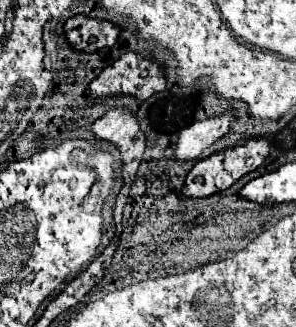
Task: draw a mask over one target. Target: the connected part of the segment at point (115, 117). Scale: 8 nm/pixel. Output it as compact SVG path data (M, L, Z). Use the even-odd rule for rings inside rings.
M115 107L107 111L103 117L99 117L93 125L91 131L105 141L111 141L113 145L119 147L121 151L121 163L123 164L123 189L117 197L113 217L117 231L121 231L121 215L123 215L123 205L129 199L129 189L135 183L135 175L139 169L139 163L143 161L145 155L145 135L139 127L137 115L127 109L127 107Z

